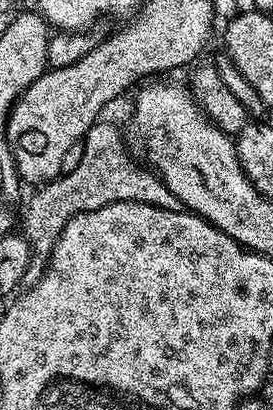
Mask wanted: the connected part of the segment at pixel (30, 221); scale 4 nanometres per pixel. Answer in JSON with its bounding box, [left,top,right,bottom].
[21,120,179,260]

